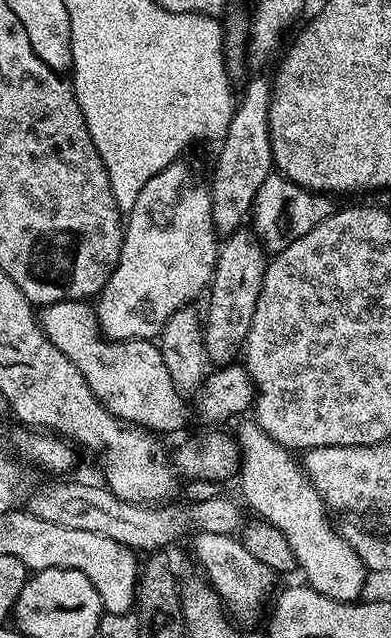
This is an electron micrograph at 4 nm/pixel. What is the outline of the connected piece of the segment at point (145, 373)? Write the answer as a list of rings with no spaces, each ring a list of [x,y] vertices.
[[[62,301],[38,310],[45,335],[85,375],[93,395],[120,421],[156,434],[171,433],[187,421],[184,394],[173,383],[154,340],[113,341],[103,335],[95,310],[87,301]]]

